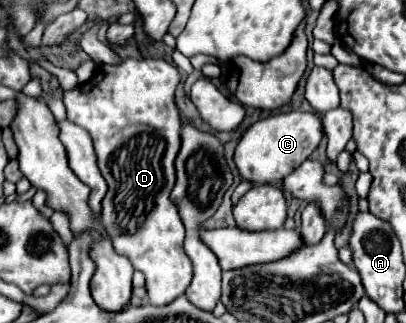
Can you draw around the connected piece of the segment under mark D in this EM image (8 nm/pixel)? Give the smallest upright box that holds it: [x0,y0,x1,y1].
[64,58,192,306]

